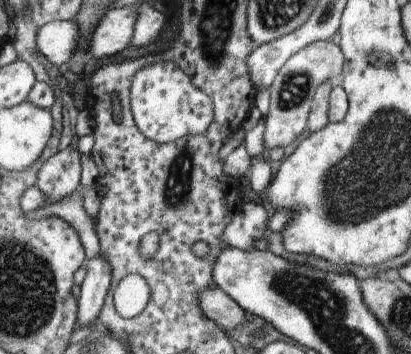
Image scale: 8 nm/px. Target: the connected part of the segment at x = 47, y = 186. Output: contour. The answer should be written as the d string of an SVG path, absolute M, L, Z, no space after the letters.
M70 146L58 151L42 163L35 186L52 202L62 200L80 190L80 153Z

